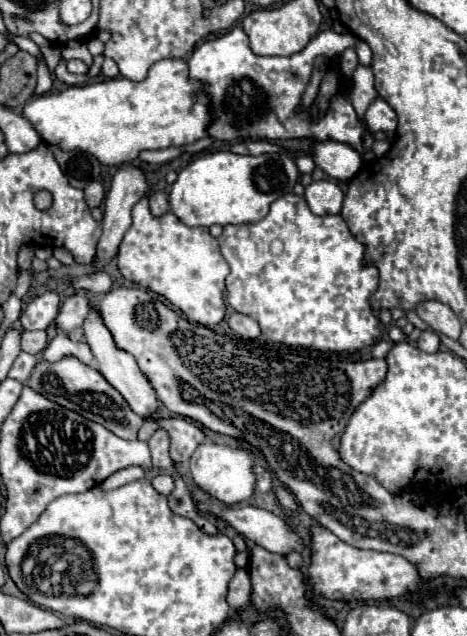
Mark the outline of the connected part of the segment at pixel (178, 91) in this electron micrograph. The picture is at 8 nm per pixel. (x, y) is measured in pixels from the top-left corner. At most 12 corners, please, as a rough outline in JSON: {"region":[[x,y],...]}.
{"region":[[187,62],[35,96],[41,140],[105,166],[207,136]]}

